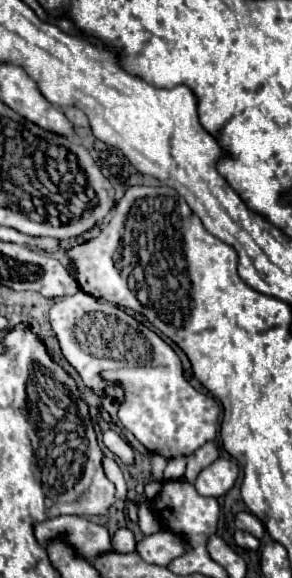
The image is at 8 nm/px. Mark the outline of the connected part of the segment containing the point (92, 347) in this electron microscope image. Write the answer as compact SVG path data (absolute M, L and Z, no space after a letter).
M77 292L53 304L51 326L65 358L81 374L87 388L99 398L105 396L107 386L123 388L119 420L151 454L189 456L205 442L215 440L219 402L211 394L195 390L183 376L183 364L175 350L119 306Z

